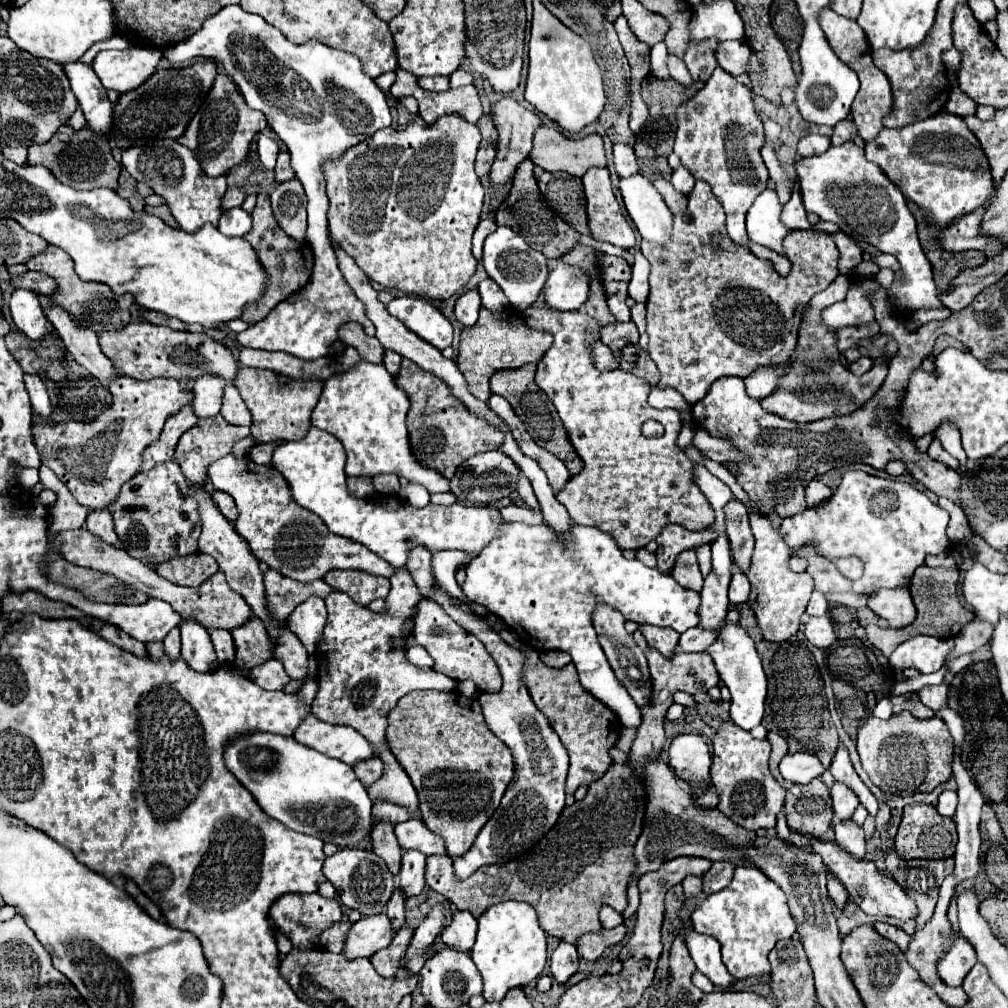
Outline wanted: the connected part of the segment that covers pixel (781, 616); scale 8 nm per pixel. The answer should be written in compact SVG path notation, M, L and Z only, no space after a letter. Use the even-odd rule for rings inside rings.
M754 513L754 517L750 517L750 525L756 539L756 547L752 553L752 565L746 571L746 577L752 583L752 595L748 599L748 607L754 611L764 639L772 643L782 643L798 633L800 617L806 611L806 605L814 591L814 581L808 573L792 573L788 569L790 547L784 543L782 535L776 529L772 529L766 517Z

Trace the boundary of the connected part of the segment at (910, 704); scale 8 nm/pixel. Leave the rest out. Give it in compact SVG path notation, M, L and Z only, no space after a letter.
M904 693L904 695L898 695L898 697L890 697L892 701L892 709L894 713L900 713L900 711L910 711L914 717L918 719L930 719L934 717L934 711L930 711L928 707L924 707L918 699L918 693Z

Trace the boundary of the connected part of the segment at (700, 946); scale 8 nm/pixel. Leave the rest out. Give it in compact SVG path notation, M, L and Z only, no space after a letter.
M686 931L684 935L686 935L688 951L696 963L696 969L704 973L718 989L728 991L736 979L724 967L720 957L720 945L714 941L714 937L700 935L696 931Z

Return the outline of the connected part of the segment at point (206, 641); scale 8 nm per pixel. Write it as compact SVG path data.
M182 621L182 659L188 663L190 669L196 673L210 673L218 669L216 653L212 649L212 641L208 631L196 621Z

